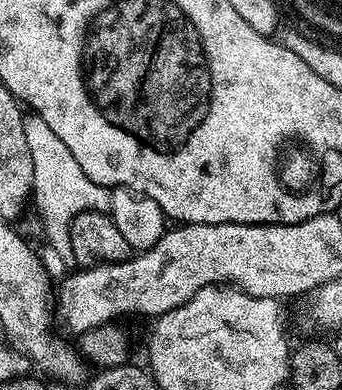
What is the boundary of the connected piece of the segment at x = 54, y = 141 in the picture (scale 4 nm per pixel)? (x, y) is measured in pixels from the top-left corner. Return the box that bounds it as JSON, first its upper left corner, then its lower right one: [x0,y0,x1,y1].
[24,111,109,253]

